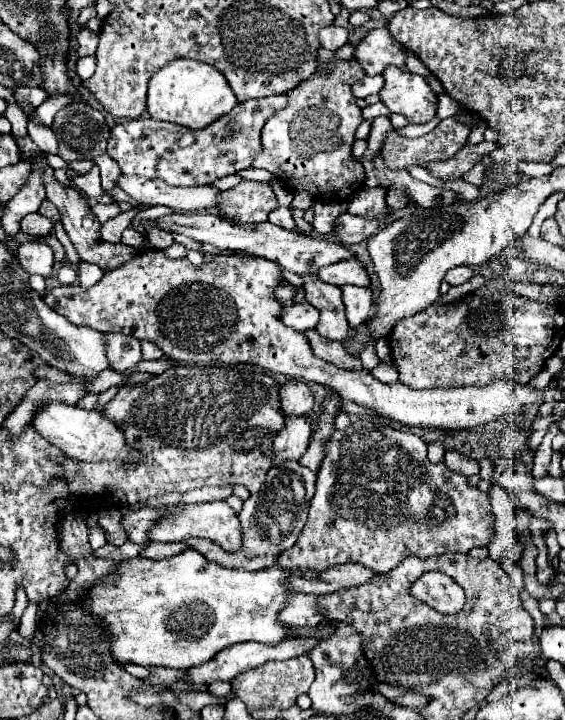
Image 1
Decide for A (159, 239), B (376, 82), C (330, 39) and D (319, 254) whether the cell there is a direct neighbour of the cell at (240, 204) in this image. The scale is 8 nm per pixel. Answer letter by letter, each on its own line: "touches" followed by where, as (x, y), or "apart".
A: apart
B: apart
C: apart
D: touches (242, 225)

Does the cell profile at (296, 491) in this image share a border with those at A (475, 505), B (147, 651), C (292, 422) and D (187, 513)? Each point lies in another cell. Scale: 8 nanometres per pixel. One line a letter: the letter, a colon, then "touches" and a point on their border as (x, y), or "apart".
A: touches (304, 523)
B: touches (227, 566)
C: touches (284, 461)
D: touches (241, 537)

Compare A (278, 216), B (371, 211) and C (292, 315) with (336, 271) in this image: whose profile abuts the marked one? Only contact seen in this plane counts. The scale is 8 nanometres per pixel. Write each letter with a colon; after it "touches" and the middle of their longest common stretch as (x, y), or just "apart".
A: apart
B: apart
C: apart

